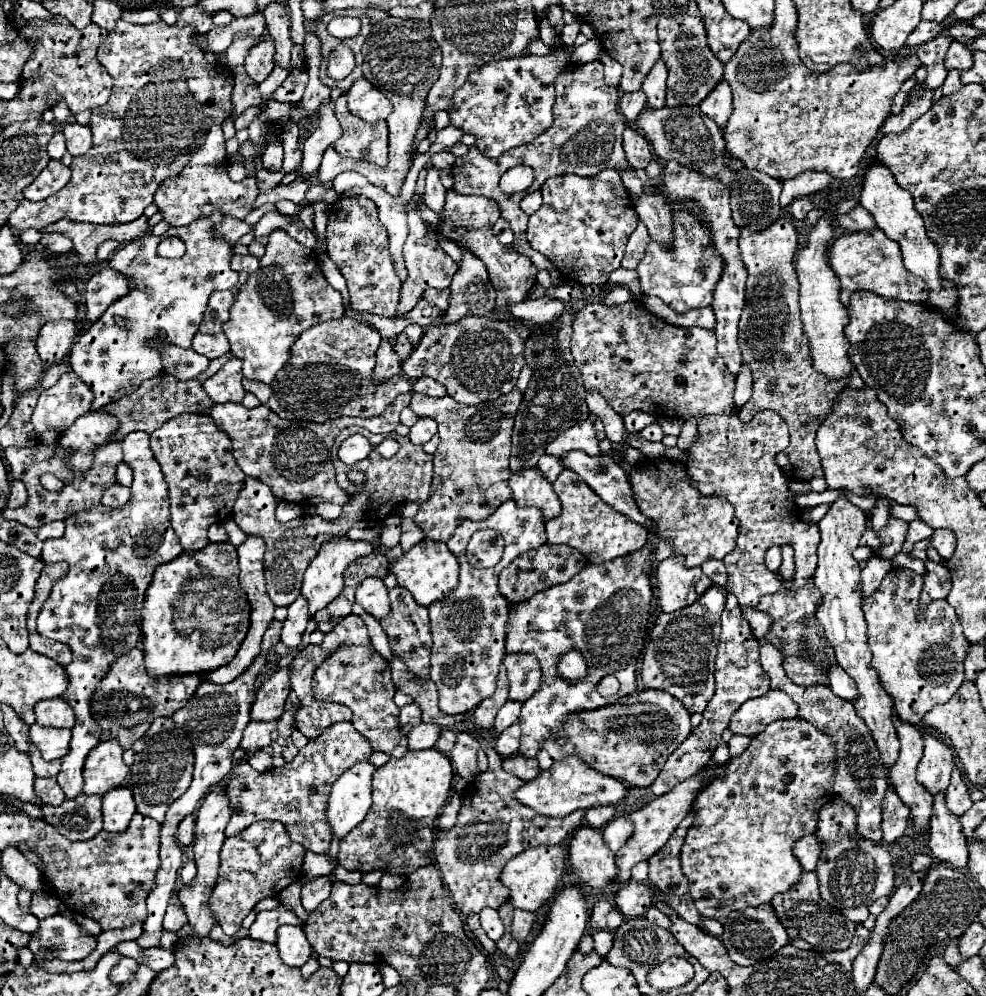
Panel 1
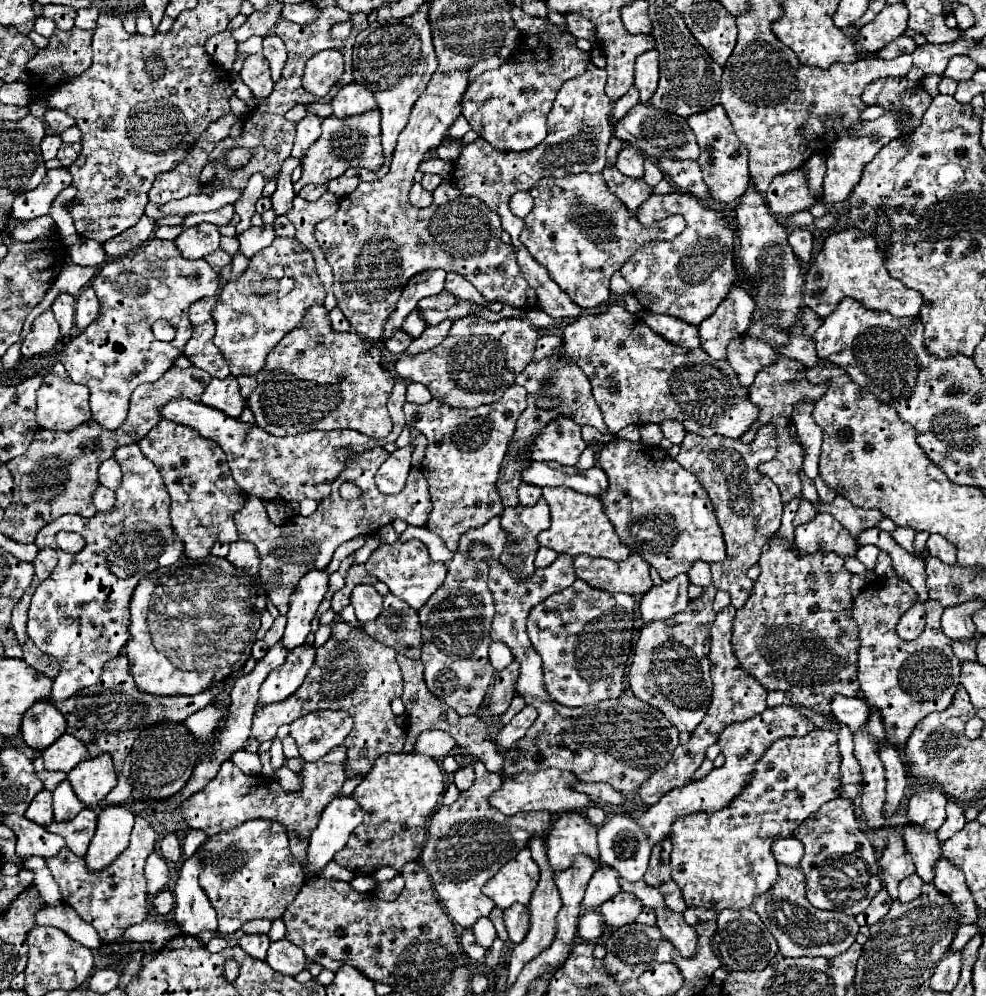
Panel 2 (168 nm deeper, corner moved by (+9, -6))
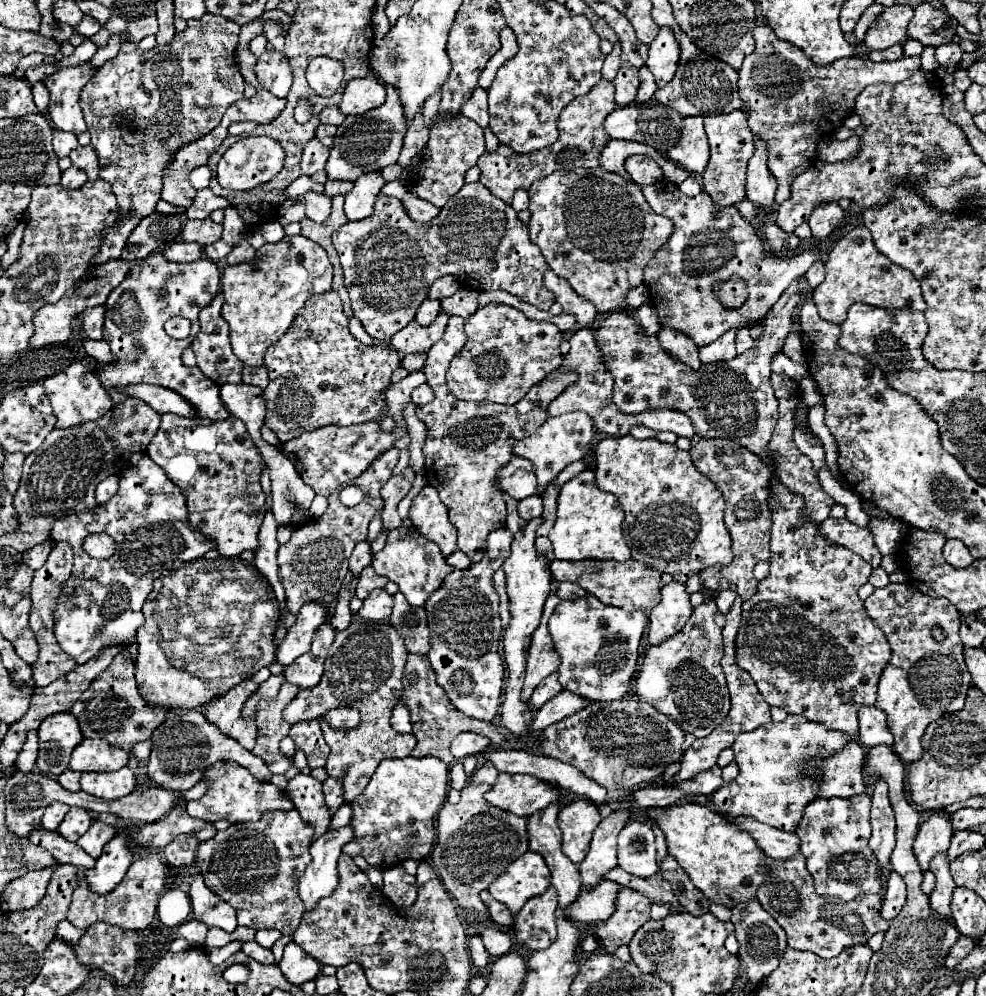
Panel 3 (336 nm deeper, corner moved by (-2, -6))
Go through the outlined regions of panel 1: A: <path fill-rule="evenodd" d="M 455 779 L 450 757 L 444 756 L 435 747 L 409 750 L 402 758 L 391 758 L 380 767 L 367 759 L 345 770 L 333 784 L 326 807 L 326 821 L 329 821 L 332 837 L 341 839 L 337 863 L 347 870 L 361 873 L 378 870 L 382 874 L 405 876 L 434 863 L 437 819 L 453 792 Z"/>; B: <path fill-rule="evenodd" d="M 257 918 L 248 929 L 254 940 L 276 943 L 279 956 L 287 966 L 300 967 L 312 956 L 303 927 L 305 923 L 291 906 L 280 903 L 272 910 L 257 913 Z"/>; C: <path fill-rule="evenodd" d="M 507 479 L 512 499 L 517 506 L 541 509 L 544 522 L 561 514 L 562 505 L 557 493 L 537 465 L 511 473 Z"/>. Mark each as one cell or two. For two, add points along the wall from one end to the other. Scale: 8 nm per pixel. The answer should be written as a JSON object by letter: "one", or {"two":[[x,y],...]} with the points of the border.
{"A":{"two":[[378,767],[371,778],[370,807],[364,818],[342,839]]},"B":{"two":[[302,927],[293,924],[281,925],[276,930],[276,942]]},"C":"one"}

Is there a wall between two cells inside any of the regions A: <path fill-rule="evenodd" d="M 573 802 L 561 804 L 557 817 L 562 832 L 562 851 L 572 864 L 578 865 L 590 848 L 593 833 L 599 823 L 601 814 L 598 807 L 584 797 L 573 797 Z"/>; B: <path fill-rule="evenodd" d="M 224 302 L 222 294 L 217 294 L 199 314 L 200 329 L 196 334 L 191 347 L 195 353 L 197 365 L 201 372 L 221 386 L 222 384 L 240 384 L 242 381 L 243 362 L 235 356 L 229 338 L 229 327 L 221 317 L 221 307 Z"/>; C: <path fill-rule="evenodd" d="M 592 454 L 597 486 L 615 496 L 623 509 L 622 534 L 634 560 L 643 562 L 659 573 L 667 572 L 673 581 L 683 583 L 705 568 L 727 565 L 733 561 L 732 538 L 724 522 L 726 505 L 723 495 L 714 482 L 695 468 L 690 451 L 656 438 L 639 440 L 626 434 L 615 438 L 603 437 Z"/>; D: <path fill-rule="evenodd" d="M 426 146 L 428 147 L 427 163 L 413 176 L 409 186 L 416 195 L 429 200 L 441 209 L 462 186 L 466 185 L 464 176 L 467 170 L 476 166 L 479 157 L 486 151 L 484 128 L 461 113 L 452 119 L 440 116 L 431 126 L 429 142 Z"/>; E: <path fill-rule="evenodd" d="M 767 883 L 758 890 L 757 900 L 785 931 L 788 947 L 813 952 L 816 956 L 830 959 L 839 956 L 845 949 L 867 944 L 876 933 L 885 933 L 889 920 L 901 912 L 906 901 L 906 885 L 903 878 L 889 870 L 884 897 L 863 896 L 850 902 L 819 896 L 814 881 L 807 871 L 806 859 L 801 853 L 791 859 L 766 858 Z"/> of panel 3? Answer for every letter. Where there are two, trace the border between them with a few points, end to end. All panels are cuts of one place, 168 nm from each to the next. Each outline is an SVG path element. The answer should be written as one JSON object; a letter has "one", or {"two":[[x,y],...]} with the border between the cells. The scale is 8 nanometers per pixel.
{"A":"one","B":"one","C":"one","D":"one","E":{"two":[[882,897],[879,913],[888,920]]}}

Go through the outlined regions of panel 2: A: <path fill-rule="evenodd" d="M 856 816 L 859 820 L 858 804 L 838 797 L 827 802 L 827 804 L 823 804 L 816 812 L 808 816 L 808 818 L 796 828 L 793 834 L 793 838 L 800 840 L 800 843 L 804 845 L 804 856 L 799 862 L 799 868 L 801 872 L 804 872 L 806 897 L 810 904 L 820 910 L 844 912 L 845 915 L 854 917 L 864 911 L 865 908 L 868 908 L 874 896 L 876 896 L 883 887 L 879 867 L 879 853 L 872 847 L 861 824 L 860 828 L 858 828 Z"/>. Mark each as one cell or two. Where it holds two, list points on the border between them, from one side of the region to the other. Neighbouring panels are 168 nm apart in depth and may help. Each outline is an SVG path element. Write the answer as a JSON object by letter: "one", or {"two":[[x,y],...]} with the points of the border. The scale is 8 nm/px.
{"A":"one"}

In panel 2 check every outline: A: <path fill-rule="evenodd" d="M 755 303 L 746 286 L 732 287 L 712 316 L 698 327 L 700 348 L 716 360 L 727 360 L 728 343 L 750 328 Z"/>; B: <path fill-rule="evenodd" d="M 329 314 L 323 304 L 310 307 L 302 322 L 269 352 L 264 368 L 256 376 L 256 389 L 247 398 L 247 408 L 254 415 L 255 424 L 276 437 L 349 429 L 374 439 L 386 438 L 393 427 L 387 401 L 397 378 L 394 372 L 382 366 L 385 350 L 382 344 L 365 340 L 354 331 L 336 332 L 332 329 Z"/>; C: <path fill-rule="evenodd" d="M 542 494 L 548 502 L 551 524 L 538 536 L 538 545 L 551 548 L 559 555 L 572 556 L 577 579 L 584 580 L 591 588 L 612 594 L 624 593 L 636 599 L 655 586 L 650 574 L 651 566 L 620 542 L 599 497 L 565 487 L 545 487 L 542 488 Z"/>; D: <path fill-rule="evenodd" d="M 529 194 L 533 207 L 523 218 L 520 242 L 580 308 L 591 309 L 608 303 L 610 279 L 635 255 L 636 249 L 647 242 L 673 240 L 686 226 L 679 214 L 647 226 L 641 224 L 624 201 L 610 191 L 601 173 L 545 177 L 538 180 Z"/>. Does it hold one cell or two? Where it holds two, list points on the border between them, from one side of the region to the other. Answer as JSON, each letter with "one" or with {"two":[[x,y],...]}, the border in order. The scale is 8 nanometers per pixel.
{"A":"one","B":"one","C":{"two":[[630,554],[617,561],[606,557],[592,557],[586,554],[576,554],[573,557]]},"D":"one"}

